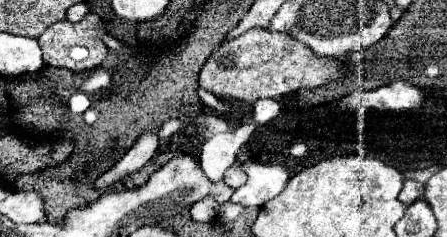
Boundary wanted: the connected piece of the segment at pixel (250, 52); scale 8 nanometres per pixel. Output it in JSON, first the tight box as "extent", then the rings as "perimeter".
{"extent":[199,29,343,103],"perimeter":[[[253,29],[245,35],[225,41],[211,57],[205,61],[199,73],[199,87],[211,91],[217,97],[233,97],[253,103],[263,97],[277,99],[285,93],[297,91],[301,87],[319,87],[341,79],[343,69],[337,59],[315,57],[309,47],[297,43],[289,35],[281,35],[267,29]]]}

